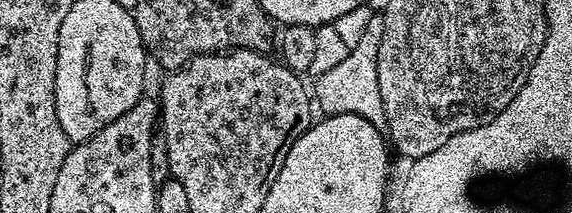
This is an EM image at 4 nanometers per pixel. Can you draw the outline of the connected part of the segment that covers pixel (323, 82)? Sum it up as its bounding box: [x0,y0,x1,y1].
[314,22,390,129]

